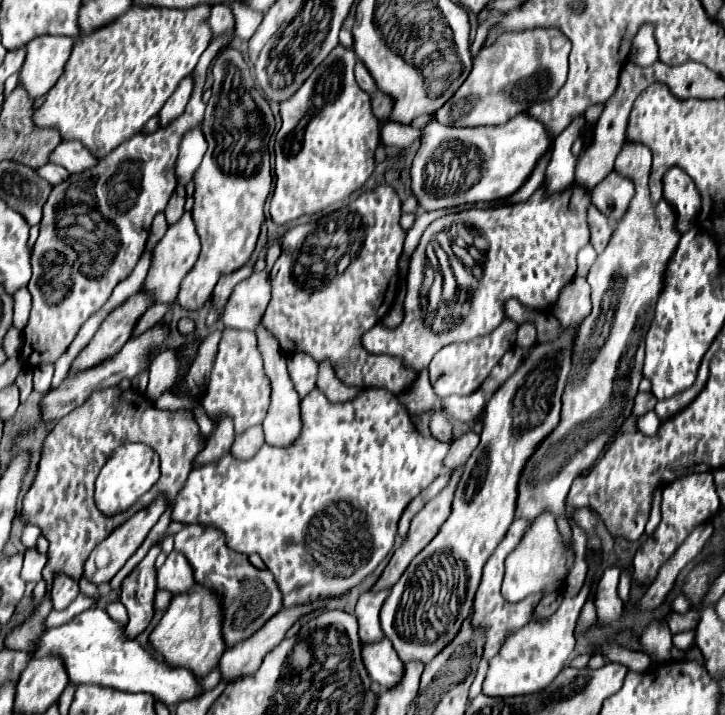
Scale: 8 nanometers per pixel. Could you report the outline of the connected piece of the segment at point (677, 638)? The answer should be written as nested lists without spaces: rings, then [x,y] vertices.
[[[694,630],[674,635],[674,647],[676,647],[676,649],[680,649],[680,651],[690,651],[694,645],[696,645]]]

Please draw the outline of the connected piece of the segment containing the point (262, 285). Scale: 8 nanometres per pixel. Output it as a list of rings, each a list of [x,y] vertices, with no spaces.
[[[254,273],[246,281],[234,287],[230,301],[226,303],[222,323],[232,329],[254,331],[270,303],[270,279],[268,273]]]

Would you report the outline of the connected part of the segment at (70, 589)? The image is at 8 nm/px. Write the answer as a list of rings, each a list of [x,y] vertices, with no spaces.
[[[64,573],[54,575],[54,583],[52,583],[52,591],[50,591],[50,599],[54,603],[54,609],[58,609],[58,611],[66,609],[76,599],[78,593],[80,593],[78,581],[70,579]]]

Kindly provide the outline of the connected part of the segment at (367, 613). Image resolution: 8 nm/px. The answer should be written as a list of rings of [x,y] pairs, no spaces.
[[[364,591],[356,603],[356,619],[358,619],[358,635],[364,643],[372,643],[382,639],[380,629],[380,607],[384,599],[388,597],[388,591]]]

